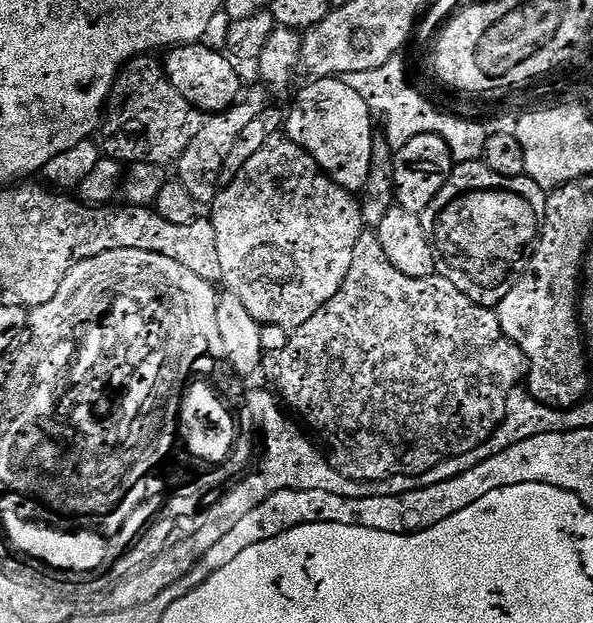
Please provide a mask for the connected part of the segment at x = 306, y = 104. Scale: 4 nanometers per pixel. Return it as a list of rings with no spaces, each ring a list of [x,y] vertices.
[[[317,78],[307,89],[298,93],[294,106],[285,114],[284,133],[302,149],[306,149],[316,159],[319,167],[340,187],[351,191],[361,191],[368,179],[371,167],[371,153],[374,138],[372,131],[373,112],[362,96],[341,81],[341,78]]]

